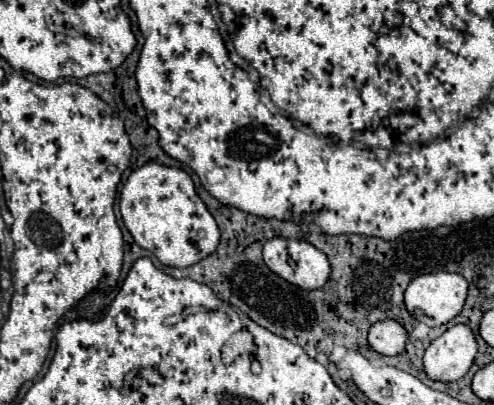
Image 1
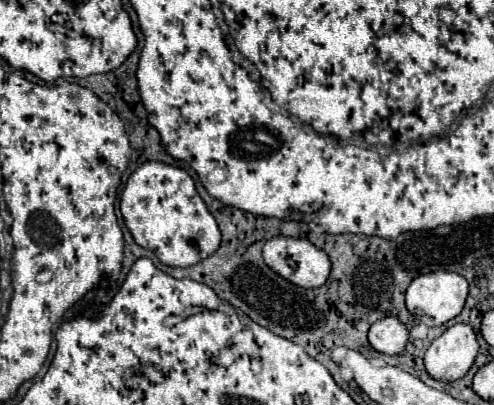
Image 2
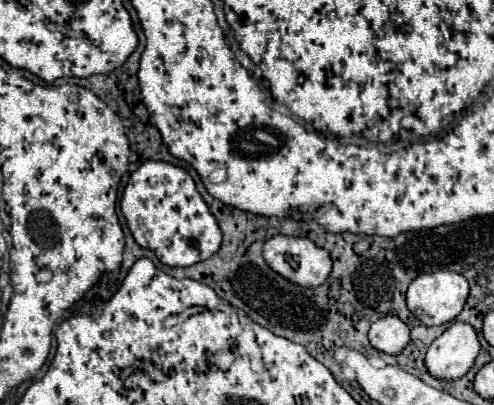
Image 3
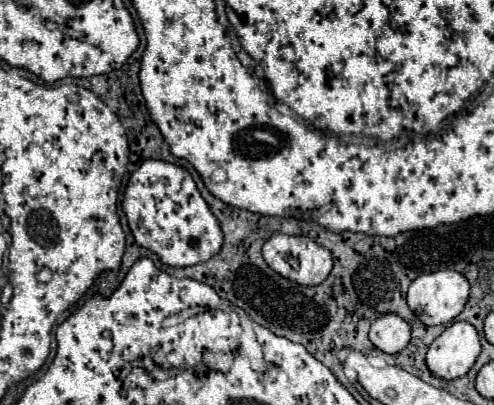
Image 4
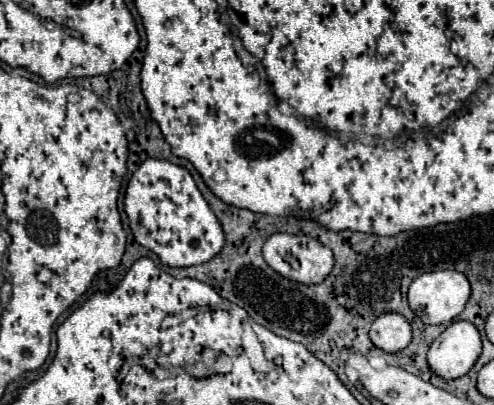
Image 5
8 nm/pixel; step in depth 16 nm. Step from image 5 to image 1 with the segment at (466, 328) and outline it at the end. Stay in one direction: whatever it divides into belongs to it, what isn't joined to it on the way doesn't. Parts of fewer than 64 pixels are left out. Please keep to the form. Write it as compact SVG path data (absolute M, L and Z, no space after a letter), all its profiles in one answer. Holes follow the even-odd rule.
M456 324L428 346L424 354L424 370L432 380L460 380L470 370L476 352L478 342L472 328Z

